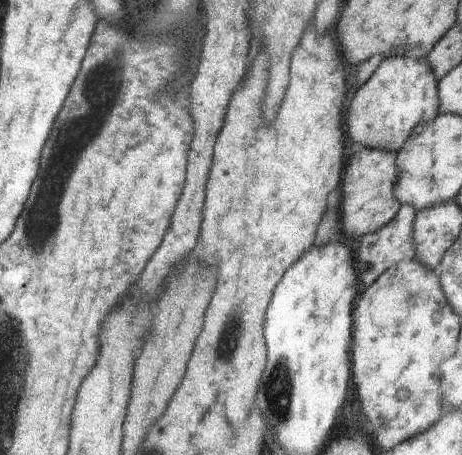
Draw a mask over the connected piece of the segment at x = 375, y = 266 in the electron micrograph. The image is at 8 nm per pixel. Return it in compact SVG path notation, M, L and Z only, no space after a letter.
M402 204L394 220L387 223L381 230L363 235L359 238L359 247L356 251L355 268L358 269L360 283L365 287L377 282L391 267L398 266L402 260L411 260L417 255L417 245L414 243L414 220L417 210L412 204Z

